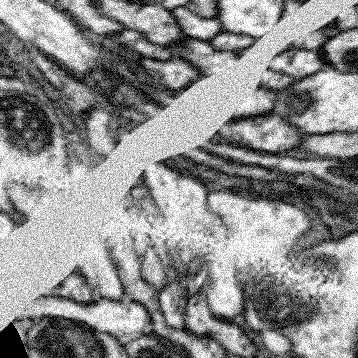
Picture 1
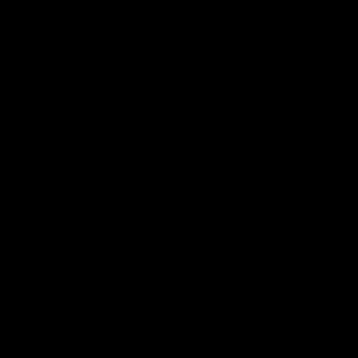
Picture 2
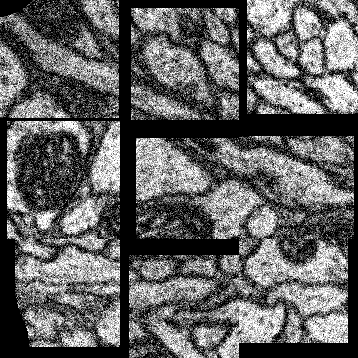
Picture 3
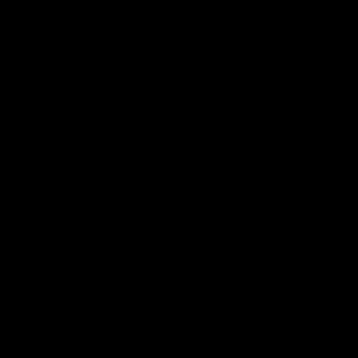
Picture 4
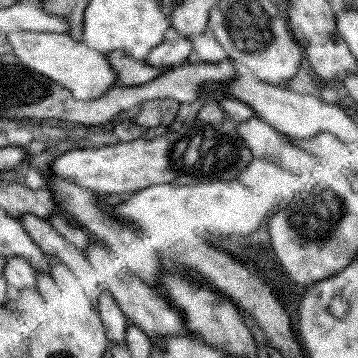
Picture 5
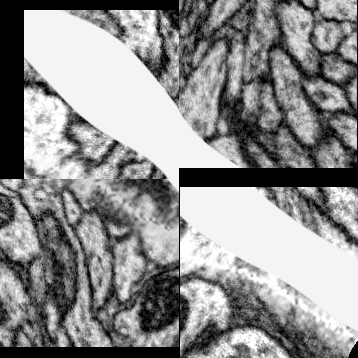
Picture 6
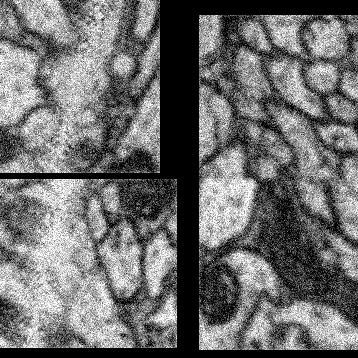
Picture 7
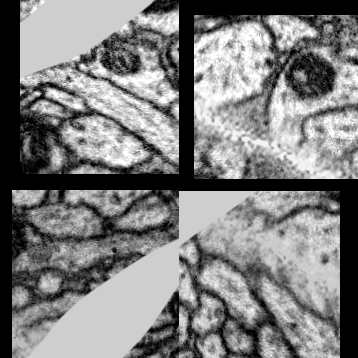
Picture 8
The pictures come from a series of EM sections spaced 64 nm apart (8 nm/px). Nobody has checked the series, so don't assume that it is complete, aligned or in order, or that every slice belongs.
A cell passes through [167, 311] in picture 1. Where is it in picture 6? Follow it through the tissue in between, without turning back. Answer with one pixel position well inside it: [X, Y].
[73, 211]

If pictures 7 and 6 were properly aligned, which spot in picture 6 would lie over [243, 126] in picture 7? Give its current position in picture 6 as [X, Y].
[244, 97]

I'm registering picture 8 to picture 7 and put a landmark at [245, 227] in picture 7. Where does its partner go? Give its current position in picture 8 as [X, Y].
[257, 98]

